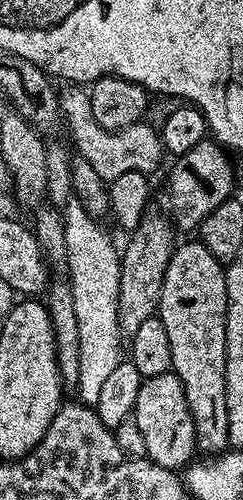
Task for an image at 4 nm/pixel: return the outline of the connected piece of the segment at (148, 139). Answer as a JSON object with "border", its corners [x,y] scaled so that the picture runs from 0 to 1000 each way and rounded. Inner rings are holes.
{"border":[[[288,170],[247,190],[247,220],[267,252],[288,252],[288,270],[305,276],[300,300],[420,358],[440,362],[498,354],[510,346],[593,346],[613,352],[650,334],[650,324],[675,318],[667,272],[613,244],[588,242],[560,250],[527,250],[527,258],[449,262],[395,250],[395,234],[379,234],[366,180],[321,170]]]}

